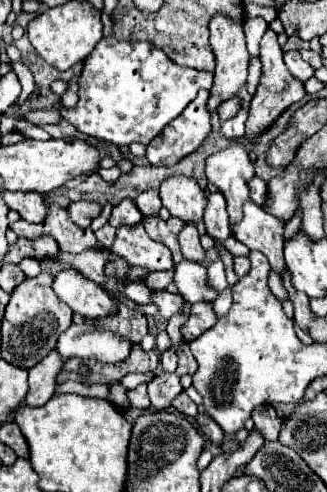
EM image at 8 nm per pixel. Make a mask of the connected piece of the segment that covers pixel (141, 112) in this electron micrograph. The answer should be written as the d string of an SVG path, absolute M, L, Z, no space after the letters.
M113 35L103 37L95 51L83 61L83 71L79 75L79 101L73 109L61 109L61 115L77 127L77 131L111 141L115 145L127 147L129 143L149 143L153 137L163 131L167 123L171 123L181 111L195 99L199 89L211 89L213 85L213 73L197 71L189 67L175 65L161 49L147 41L117 41Z

